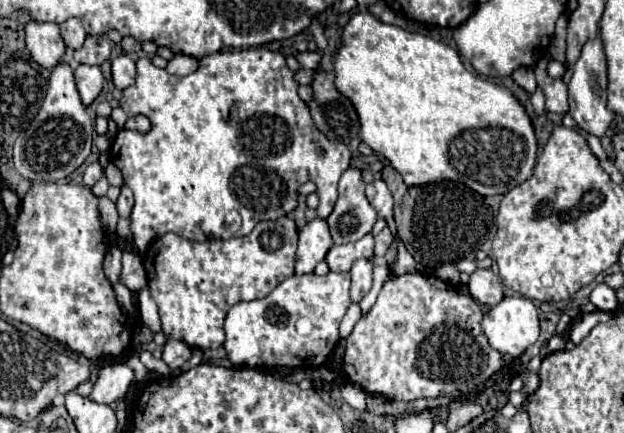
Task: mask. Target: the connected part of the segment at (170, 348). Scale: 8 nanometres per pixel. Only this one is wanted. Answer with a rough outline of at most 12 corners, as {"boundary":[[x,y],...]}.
{"boundary":[[167,337],[163,361],[181,367],[189,361],[191,349],[185,343]]}

